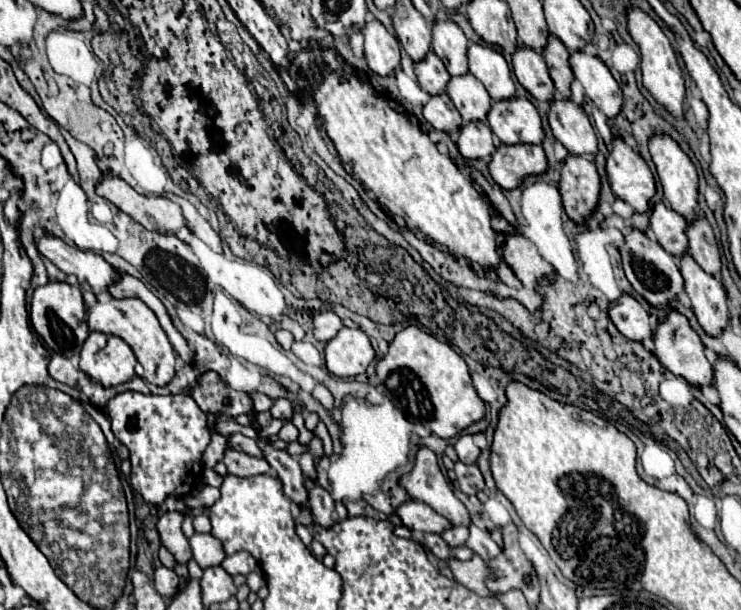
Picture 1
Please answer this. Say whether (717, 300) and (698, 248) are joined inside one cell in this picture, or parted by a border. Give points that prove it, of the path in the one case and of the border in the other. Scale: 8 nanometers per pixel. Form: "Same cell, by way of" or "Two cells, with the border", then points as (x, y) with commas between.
Two cells, with the border (688, 253), (691, 254), (695, 262), (703, 270), (706, 270), (709, 274), (719, 276)

